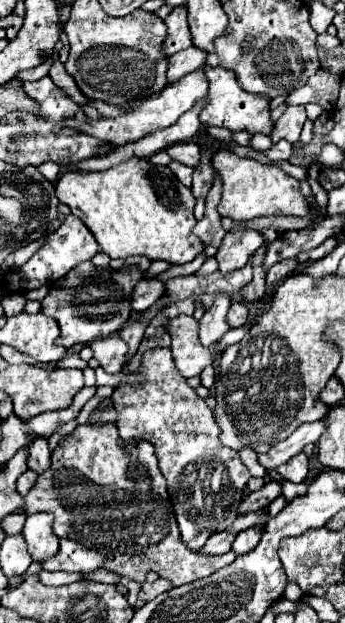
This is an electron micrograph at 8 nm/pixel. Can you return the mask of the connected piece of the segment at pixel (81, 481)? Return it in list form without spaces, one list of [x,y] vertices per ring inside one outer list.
[[[84,423],[72,433],[64,435],[52,451],[50,469],[38,475],[36,483],[22,499],[24,511],[48,511],[54,515],[52,531],[56,537],[74,539],[90,545],[96,551],[102,551],[102,555],[108,557],[108,571],[120,573],[122,577],[138,583],[144,581],[144,575],[148,571],[156,571],[160,577],[170,579],[178,587],[196,579],[204,579],[236,559],[234,551],[210,557],[190,551],[186,545],[182,545],[180,531],[172,513],[172,503],[166,491],[166,479],[162,477],[158,459],[154,455],[154,445],[146,443],[144,439],[138,443],[122,443],[122,437],[112,423]]]

